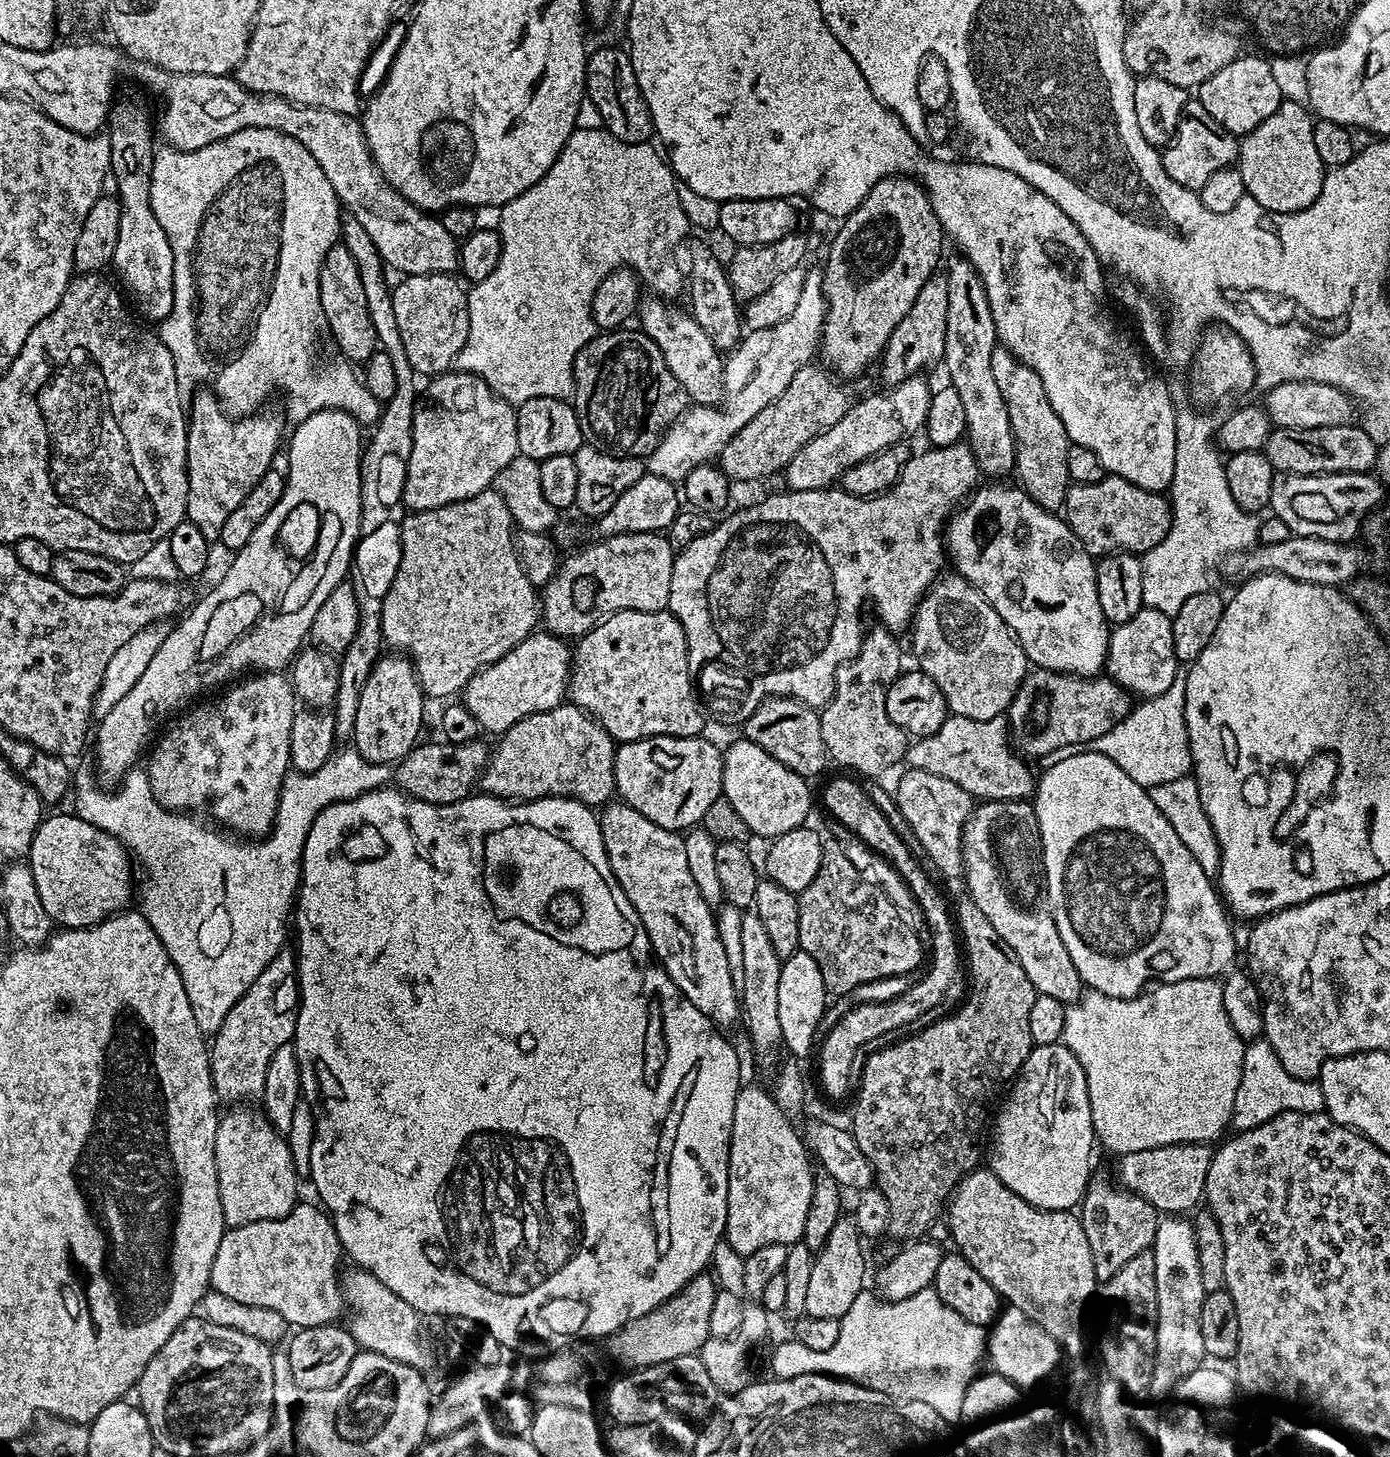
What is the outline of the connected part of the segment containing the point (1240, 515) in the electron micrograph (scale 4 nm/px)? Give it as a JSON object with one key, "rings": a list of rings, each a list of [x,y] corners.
{"rings":[[[1220,402],[1217,403],[1213,408],[1214,411],[1208,412],[1206,414],[1198,414],[1190,408],[1179,407],[1176,412],[1175,422],[1176,422],[1176,445],[1174,446],[1174,478],[1172,479],[1172,487],[1170,489],[1170,503],[1172,505],[1172,524],[1169,526],[1168,533],[1162,542],[1158,542],[1158,546],[1154,546],[1149,550],[1149,552],[1143,553],[1140,565],[1142,566],[1142,598],[1144,599],[1144,607],[1153,608],[1158,610],[1162,614],[1167,616],[1173,616],[1178,614],[1178,610],[1182,606],[1182,602],[1186,602],[1186,598],[1190,598],[1190,594],[1195,592],[1211,592],[1217,587],[1216,585],[1216,572],[1218,576],[1218,569],[1221,567],[1222,561],[1225,560],[1231,552],[1243,552],[1244,549],[1253,547],[1254,544],[1254,524],[1251,520],[1249,513],[1242,511],[1234,498],[1230,495],[1230,490],[1224,483],[1226,482],[1226,470],[1224,469],[1225,461],[1222,459],[1221,453],[1208,452],[1208,424],[1212,426],[1219,426],[1221,422],[1225,421],[1230,414],[1236,412],[1237,405],[1232,402]]]}

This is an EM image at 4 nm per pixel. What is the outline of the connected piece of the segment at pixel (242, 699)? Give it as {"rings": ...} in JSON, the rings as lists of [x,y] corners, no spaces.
{"rings":[[[268,670],[249,676],[252,677],[241,684],[233,683],[233,688],[222,693],[213,704],[197,703],[189,707],[179,717],[181,720],[155,741],[156,749],[154,744],[152,761],[146,764],[146,771],[154,798],[164,808],[189,814],[209,812],[217,820],[217,825],[241,837],[263,838],[272,831],[280,801],[280,787],[290,772],[290,726],[298,711],[298,701],[292,691],[292,681],[283,671]]]}

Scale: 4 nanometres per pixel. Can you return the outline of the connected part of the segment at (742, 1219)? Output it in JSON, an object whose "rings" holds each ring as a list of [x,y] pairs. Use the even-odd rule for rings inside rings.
{"rings":[[[741,1087],[734,1102],[734,1122],[728,1147],[728,1205],[723,1239],[741,1256],[754,1254],[761,1246],[799,1244],[804,1238],[806,1214],[810,1214],[814,1164],[810,1152],[796,1132],[797,1125],[778,1110],[771,1091],[764,1088]]]}

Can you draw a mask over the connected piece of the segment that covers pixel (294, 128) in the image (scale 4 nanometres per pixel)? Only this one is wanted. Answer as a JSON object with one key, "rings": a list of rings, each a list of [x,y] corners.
{"rings":[[[141,63],[136,76],[144,84],[149,84],[160,95],[164,103],[164,113],[158,116],[158,132],[165,136],[167,143],[180,152],[193,152],[202,146],[224,140],[230,134],[247,128],[265,128],[278,130],[294,137],[310,154],[314,154],[314,162],[322,166],[322,174],[330,178],[330,186],[334,186],[336,197],[350,211],[351,219],[356,220],[370,234],[374,246],[384,259],[389,269],[397,268],[404,276],[418,274],[455,273],[460,267],[460,250],[457,237],[448,233],[446,225],[433,213],[424,212],[414,206],[386,178],[380,173],[380,167],[374,162],[372,152],[364,137],[364,125],[353,114],[342,114],[334,110],[326,110],[318,106],[305,104],[291,104],[281,96],[261,96],[258,92],[251,92],[242,87],[231,75],[215,76],[214,74],[190,74],[189,72],[168,72],[165,68],[155,68],[153,64]]]}

